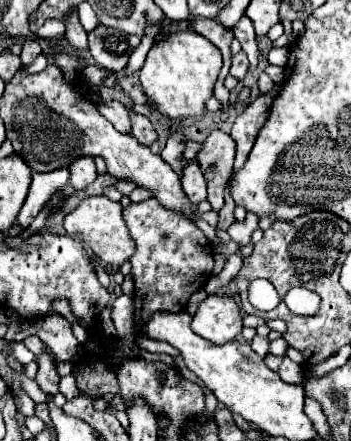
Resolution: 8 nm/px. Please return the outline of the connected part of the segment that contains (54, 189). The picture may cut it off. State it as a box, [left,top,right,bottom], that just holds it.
[16,168,70,226]

